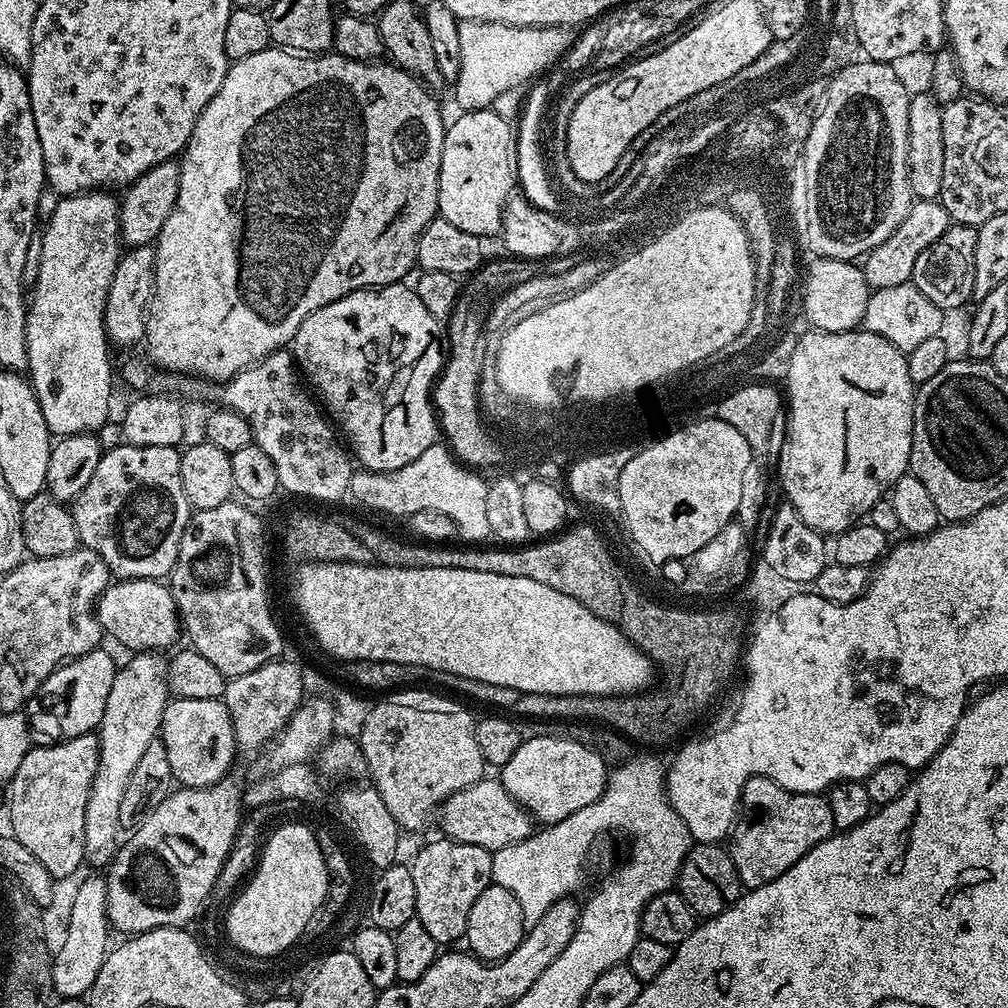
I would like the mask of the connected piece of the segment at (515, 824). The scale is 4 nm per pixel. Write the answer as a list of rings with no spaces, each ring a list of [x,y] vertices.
[[[481,778],[469,788],[458,790],[443,801],[444,832],[450,840],[482,846],[493,853],[499,848],[528,839],[534,832],[534,821],[527,810],[504,789],[499,779]]]

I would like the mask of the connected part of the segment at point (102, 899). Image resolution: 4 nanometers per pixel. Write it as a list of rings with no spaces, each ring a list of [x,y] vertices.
[[[92,876],[84,884],[80,896],[72,900],[72,909],[66,913],[66,931],[60,946],[54,952],[51,961],[51,991],[61,1000],[74,1000],[83,997],[92,989],[94,978],[98,978],[98,970],[109,951],[108,932],[110,925],[106,914],[105,877]]]

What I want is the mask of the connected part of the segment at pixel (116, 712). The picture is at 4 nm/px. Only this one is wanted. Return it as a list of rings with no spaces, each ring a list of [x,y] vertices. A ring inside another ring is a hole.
[[[144,650],[133,656],[136,657],[125,668],[123,665],[117,671],[114,686],[110,686],[110,698],[106,698],[106,710],[98,729],[100,757],[86,802],[84,855],[101,865],[111,861],[118,847],[116,835],[122,831],[118,806],[122,806],[122,794],[134,774],[134,766],[138,766],[138,758],[142,758],[146,746],[157,739],[164,708],[170,699],[166,660],[160,657],[163,655]]]

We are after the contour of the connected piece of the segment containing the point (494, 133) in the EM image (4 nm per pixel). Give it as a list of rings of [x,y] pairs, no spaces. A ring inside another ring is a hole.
[[[468,110],[465,111],[462,118],[458,118],[458,122],[447,125],[444,133],[444,145],[442,146],[443,158],[440,159],[440,203],[438,205],[439,215],[446,222],[450,222],[454,226],[458,226],[460,230],[466,230],[475,236],[491,237],[492,232],[496,232],[500,228],[500,223],[504,220],[504,203],[512,196],[512,191],[518,188],[518,159],[517,159],[517,129],[514,127],[513,121],[503,120],[494,110]]]

